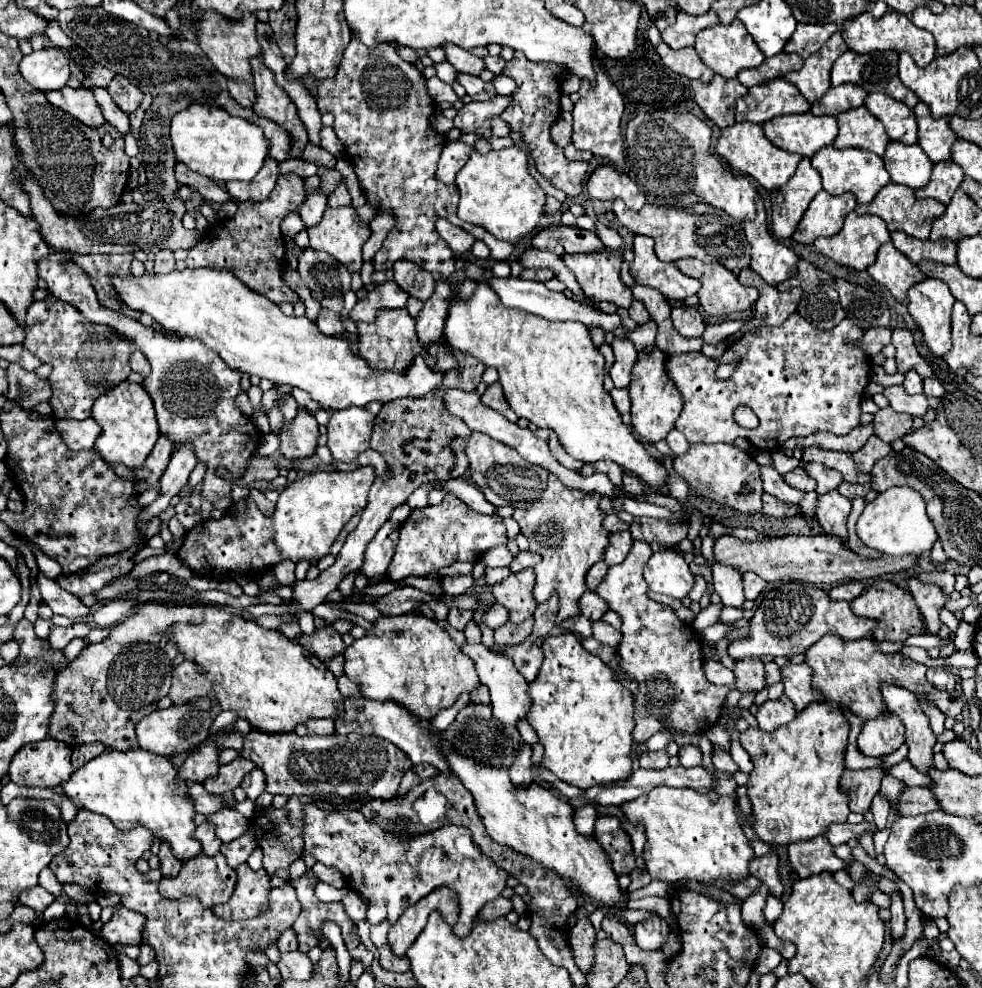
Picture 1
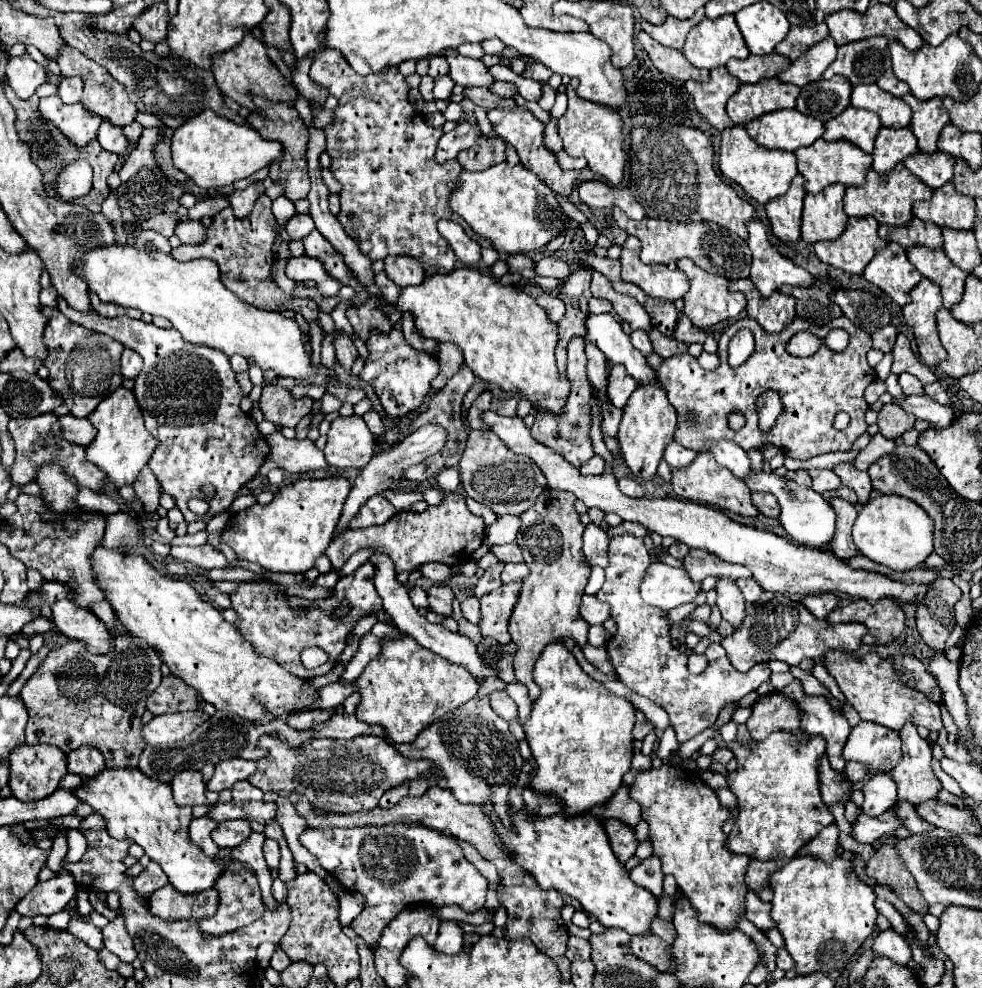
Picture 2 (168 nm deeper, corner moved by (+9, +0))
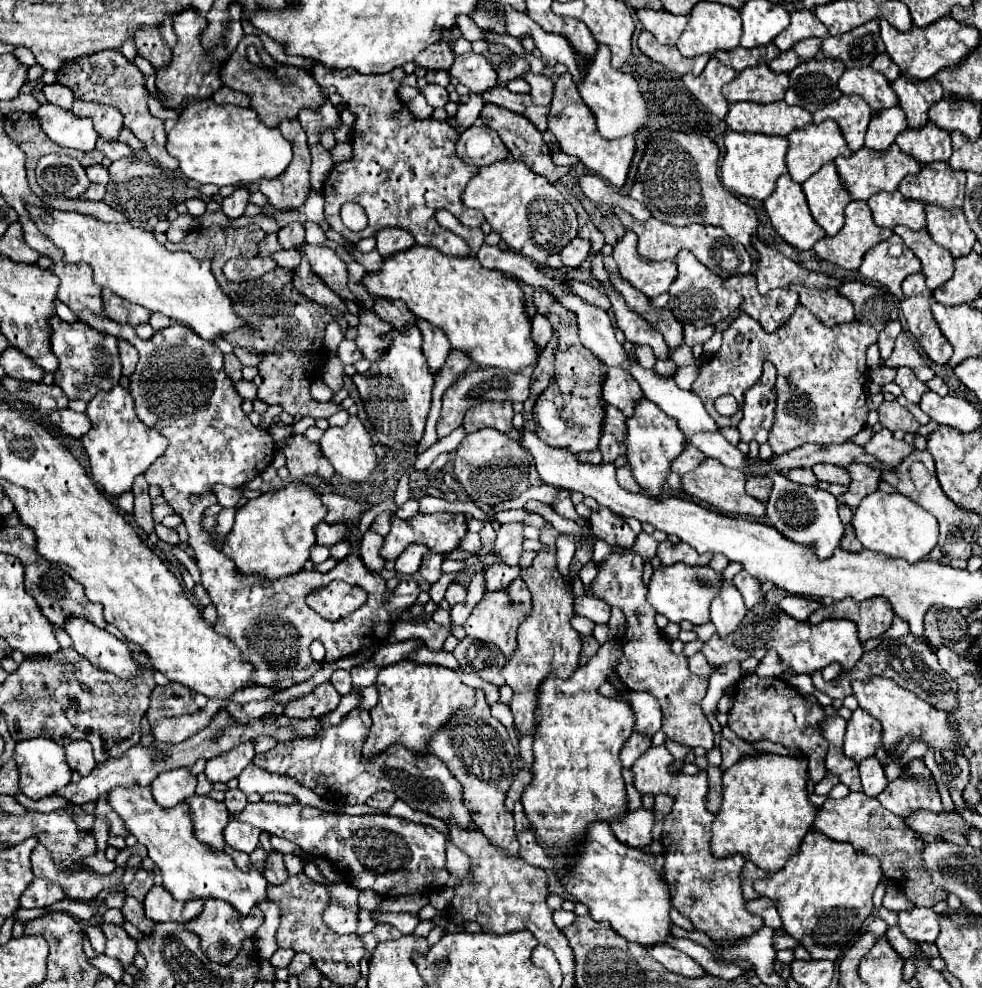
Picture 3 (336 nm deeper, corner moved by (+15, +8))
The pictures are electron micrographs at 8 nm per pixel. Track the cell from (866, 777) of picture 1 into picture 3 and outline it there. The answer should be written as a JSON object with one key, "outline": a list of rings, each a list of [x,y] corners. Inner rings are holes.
{"outline":[[[756,674],[742,676],[732,688],[732,710],[728,712],[728,726],[746,742],[770,740],[782,746],[796,746],[808,758],[808,776],[820,782],[826,776],[824,758],[828,752],[828,740],[824,738],[820,724],[826,720],[820,704],[810,704],[782,678],[762,678]]]}

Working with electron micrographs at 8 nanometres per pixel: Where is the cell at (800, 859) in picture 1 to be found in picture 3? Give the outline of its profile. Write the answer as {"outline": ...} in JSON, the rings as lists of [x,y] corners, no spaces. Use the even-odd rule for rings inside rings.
{"outline":[[[850,792],[846,798],[840,800],[826,798],[816,814],[816,830],[832,840],[852,844],[854,848],[864,850],[868,856],[876,856],[882,864],[884,876],[888,876],[898,886],[904,886],[904,892],[912,904],[934,906],[936,902],[948,898],[948,892],[938,890],[932,882],[932,876],[924,868],[922,850],[926,842],[922,840],[922,836],[908,828],[908,824],[902,822],[898,816],[892,816],[892,812],[882,808],[876,798],[868,798],[864,796],[864,792]]]}

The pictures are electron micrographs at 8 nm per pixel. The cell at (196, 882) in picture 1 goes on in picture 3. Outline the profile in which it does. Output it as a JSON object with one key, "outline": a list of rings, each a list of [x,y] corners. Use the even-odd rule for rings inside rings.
{"outline":[[[154,886],[144,898],[144,912],[152,922],[190,922],[202,912],[202,900],[192,900],[188,904],[180,904],[172,898],[170,892],[164,888]]]}

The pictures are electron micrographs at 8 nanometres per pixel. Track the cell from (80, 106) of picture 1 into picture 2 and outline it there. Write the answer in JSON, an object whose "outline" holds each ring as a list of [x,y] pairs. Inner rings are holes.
{"outline":[[[58,96],[40,98],[40,114],[52,124],[56,124],[62,130],[62,134],[66,134],[68,140],[72,140],[78,146],[92,142],[102,122],[102,118],[90,114],[80,102],[64,104]]]}

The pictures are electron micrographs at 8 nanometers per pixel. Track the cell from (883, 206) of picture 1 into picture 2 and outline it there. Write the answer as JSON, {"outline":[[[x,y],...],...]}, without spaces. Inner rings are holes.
{"outline":[[[898,164],[894,172],[890,174],[878,174],[870,170],[866,174],[866,184],[860,188],[846,188],[844,194],[844,212],[848,216],[872,216],[878,220],[878,224],[886,226],[896,226],[900,228],[902,224],[908,224],[912,220],[912,204],[918,200],[930,200],[932,192],[924,188],[922,182],[914,180],[910,172],[906,172],[904,164]]]}

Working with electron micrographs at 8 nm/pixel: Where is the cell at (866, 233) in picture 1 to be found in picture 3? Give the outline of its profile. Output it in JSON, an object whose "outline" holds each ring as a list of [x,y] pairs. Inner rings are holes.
{"outline":[[[854,200],[854,202],[850,202],[850,204],[846,206],[846,224],[844,224],[844,228],[842,228],[836,236],[828,236],[828,238],[818,240],[818,242],[814,244],[814,252],[816,252],[820,258],[824,258],[824,260],[828,260],[828,262],[832,262],[832,264],[836,264],[836,266],[840,266],[840,268],[858,270],[860,264],[862,264],[864,254],[866,254],[870,248],[874,248],[878,242],[888,240],[890,236],[892,236],[892,230],[880,228],[880,226],[874,224],[868,204],[862,202],[862,200]]]}

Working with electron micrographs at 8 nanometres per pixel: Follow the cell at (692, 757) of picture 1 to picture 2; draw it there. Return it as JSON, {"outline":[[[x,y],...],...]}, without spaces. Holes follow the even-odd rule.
{"outline":[[[666,728],[664,730],[664,736],[662,736],[662,740],[660,740],[660,746],[658,746],[658,758],[662,758],[662,760],[668,760],[676,750],[678,750],[678,740],[676,740],[676,734],[674,734],[674,730],[672,728]]]}

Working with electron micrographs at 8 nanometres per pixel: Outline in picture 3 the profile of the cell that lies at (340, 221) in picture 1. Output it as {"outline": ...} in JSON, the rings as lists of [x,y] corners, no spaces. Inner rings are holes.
{"outline":[[[306,244],[304,246],[306,258],[312,266],[312,272],[330,288],[334,290],[344,302],[354,302],[354,294],[348,288],[348,272],[346,264],[336,252],[328,246],[316,246],[316,244]]]}

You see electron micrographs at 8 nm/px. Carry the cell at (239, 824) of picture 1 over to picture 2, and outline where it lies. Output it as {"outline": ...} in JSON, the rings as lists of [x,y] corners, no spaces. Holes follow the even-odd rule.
{"outline":[[[226,820],[222,824],[218,824],[218,828],[212,832],[212,840],[224,848],[236,848],[240,846],[248,836],[250,836],[250,824],[246,820]]]}

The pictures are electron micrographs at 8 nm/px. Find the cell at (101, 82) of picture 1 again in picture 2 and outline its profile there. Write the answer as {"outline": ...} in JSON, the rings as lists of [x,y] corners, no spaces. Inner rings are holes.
{"outline":[[[74,76],[74,78],[62,78],[58,96],[60,96],[66,104],[74,104],[74,102],[80,100],[82,90],[84,90],[84,80],[82,80],[80,76]]]}

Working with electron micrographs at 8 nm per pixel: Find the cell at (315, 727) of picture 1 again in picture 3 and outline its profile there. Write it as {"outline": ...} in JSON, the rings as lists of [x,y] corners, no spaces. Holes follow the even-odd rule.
{"outline":[[[322,682],[308,696],[288,702],[284,706],[284,716],[300,718],[300,720],[318,718],[318,716],[324,716],[324,714],[336,710],[336,706],[340,704],[340,698],[342,696],[336,692],[336,688],[330,682]]]}

